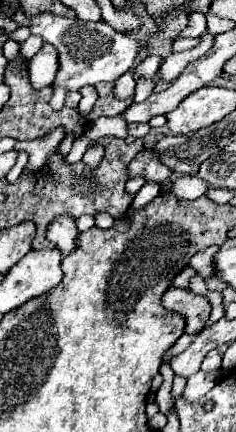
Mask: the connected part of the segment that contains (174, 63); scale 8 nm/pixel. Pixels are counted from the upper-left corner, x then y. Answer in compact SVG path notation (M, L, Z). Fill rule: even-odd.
M204 33L204 35L202 35L202 41L200 41L194 49L188 49L188 51L182 51L182 53L172 53L170 57L166 57L164 63L162 63L160 69L158 69L156 81L162 81L162 83L174 81L174 79L182 73L184 65L188 65L190 61L202 57L202 55L206 53L206 49L212 47L212 39L214 39L214 35Z

